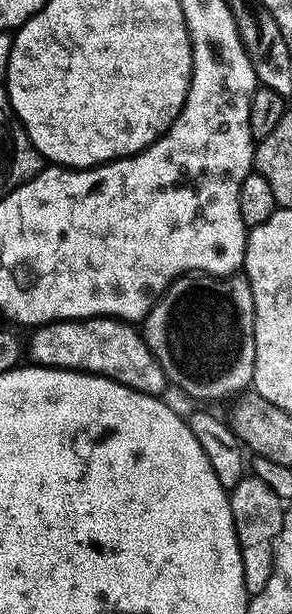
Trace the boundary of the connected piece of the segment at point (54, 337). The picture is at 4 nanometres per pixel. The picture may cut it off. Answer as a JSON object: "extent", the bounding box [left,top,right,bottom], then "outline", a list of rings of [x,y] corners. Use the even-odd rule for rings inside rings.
{"extent":[35,318,170,395],"outline":[[[75,318],[69,322],[47,322],[45,326],[35,327],[36,334],[36,358],[35,365],[52,366],[56,370],[78,370],[81,374],[101,374],[103,378],[114,380],[118,384],[122,384],[126,388],[134,388],[134,392],[142,392],[143,394],[163,395],[164,389],[169,389],[170,383],[168,377],[164,375],[162,364],[158,364],[158,360],[154,356],[154,352],[150,352],[150,348],[146,344],[143,333],[135,325],[129,324],[119,318]]]}

